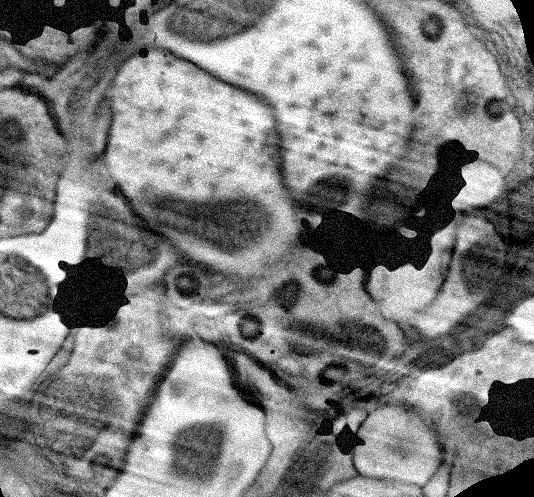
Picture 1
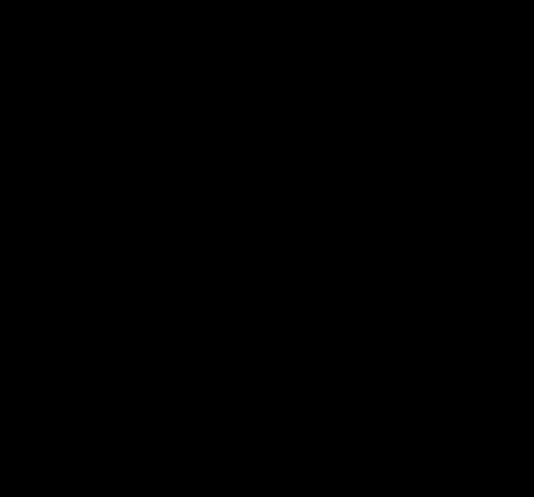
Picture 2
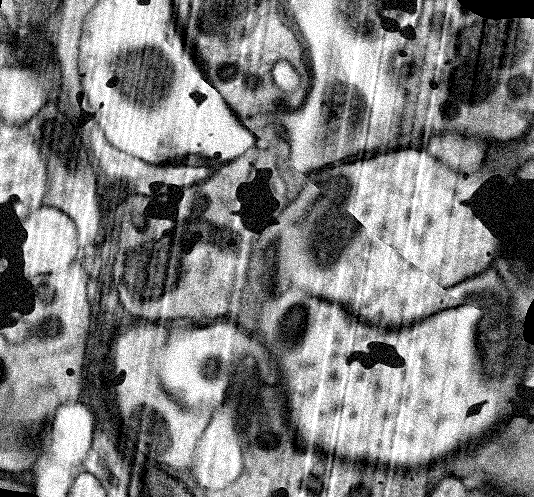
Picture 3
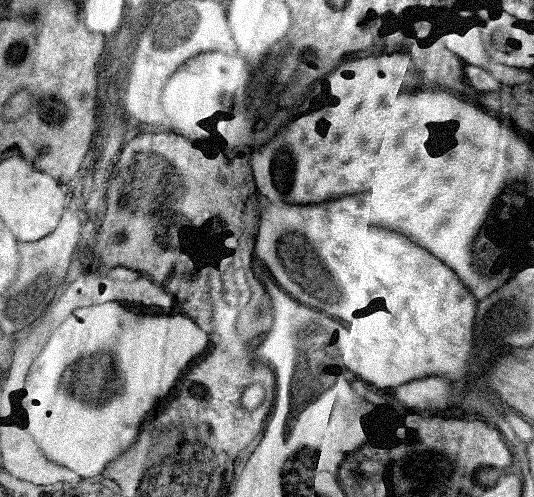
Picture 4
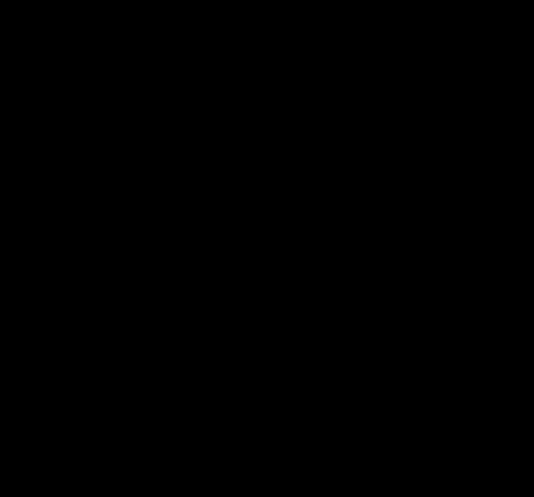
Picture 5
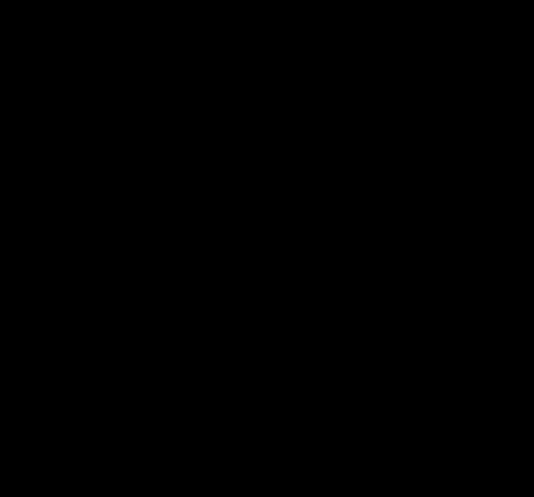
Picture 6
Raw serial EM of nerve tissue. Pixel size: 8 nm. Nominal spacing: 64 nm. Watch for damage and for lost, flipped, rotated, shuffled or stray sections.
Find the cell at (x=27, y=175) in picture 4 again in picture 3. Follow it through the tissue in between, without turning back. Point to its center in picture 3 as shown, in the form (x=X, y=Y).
(x=45, y=241)

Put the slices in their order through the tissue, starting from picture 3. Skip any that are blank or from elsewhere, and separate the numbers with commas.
3, 4, 1

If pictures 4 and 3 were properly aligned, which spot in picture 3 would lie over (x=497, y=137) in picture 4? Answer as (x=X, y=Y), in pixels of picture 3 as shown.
(x=464, y=429)

